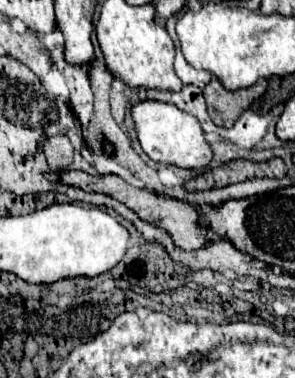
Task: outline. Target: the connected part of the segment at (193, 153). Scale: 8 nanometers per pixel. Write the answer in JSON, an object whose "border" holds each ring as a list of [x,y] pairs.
{"border":[[[144,100],[132,108],[132,120],[138,132],[138,140],[142,150],[160,164],[174,164],[178,168],[204,168],[212,160],[210,144],[204,138],[202,126],[198,118],[176,108],[170,102]]]}

